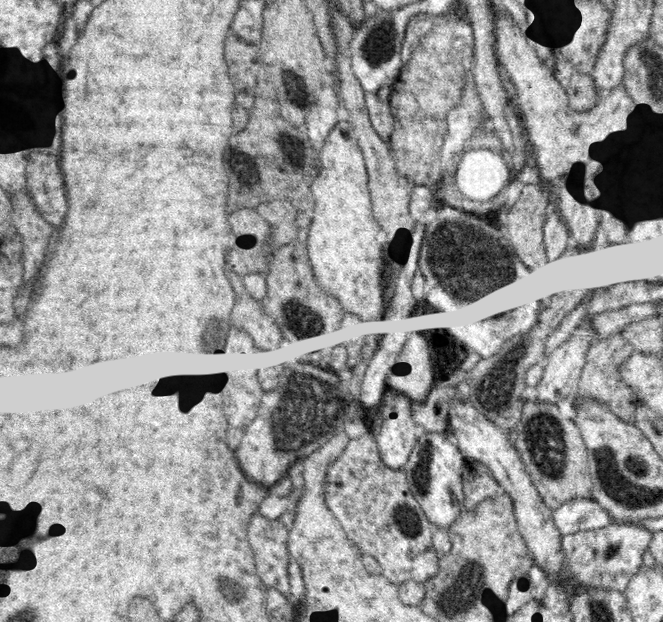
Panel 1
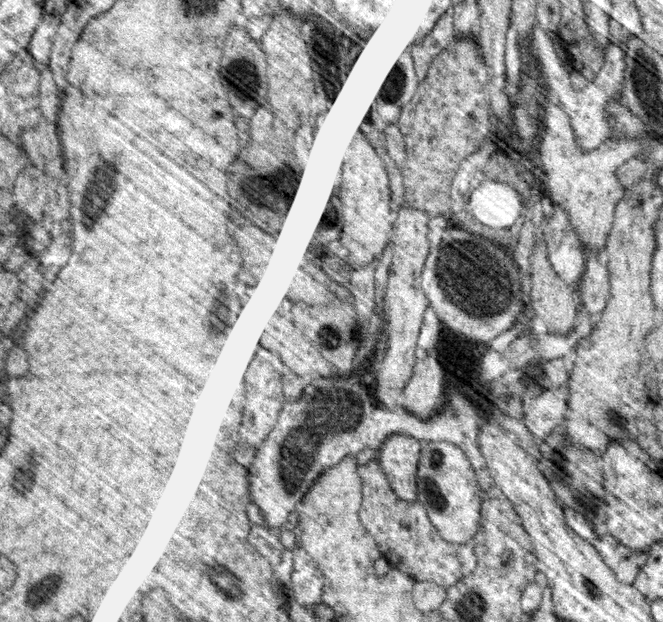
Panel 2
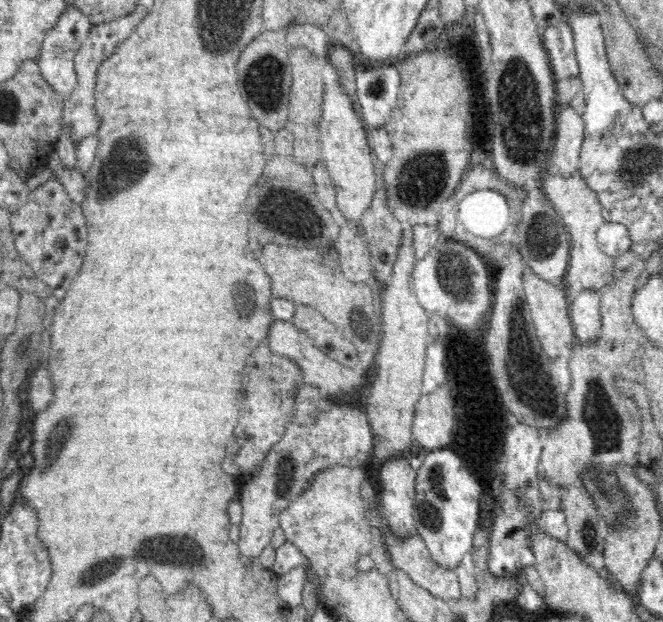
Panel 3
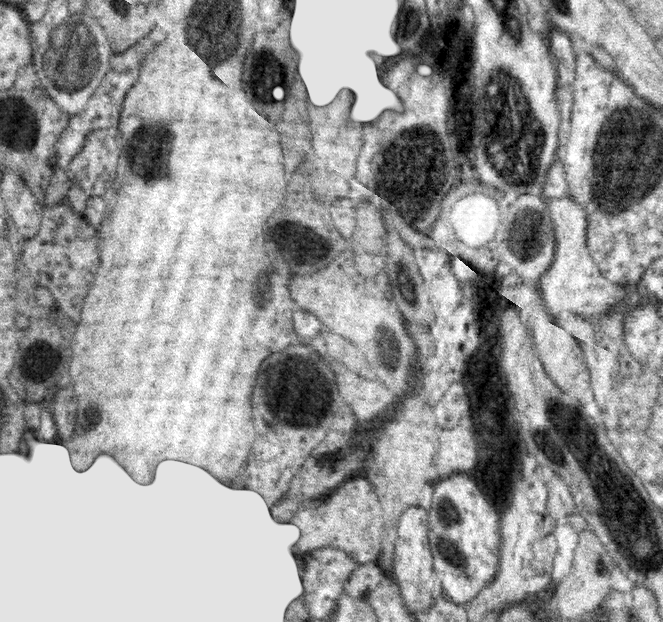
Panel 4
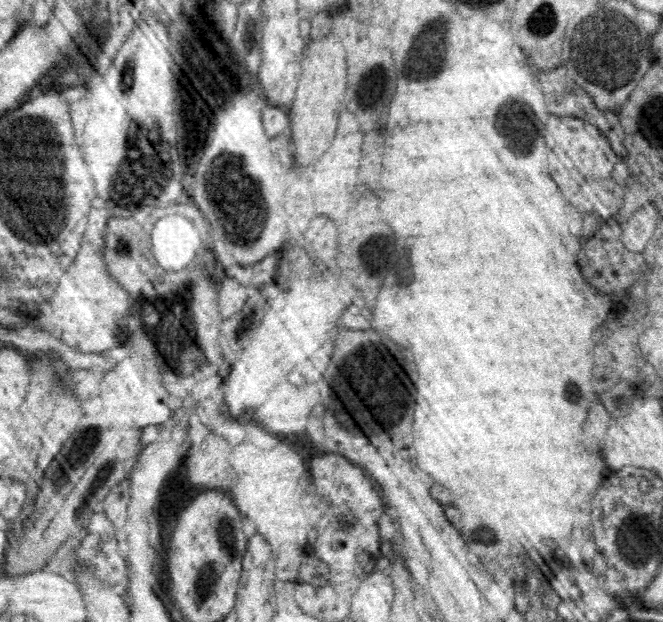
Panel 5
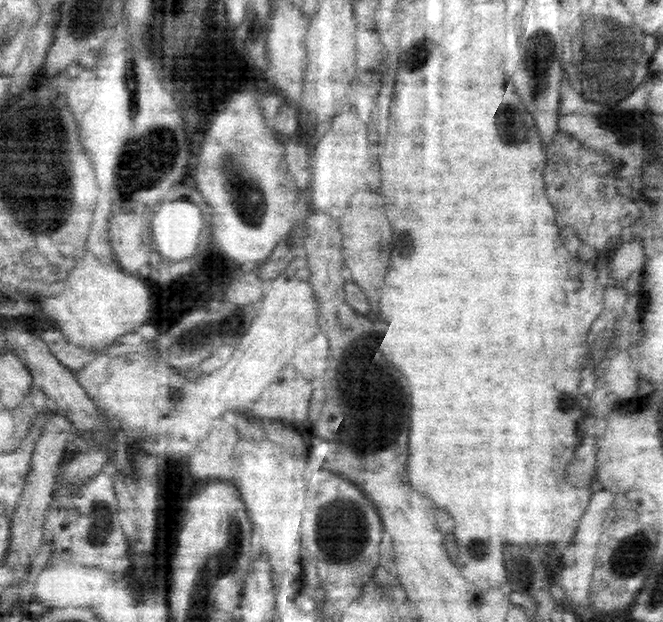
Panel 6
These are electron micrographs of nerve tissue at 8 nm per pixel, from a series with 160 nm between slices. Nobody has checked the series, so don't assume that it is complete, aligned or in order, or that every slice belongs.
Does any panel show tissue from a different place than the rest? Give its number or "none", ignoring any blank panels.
none

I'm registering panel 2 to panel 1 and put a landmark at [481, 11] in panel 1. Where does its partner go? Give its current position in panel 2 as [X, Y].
[497, 31]

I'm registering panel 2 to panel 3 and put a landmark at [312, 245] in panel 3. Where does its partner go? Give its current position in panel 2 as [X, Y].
[324, 251]

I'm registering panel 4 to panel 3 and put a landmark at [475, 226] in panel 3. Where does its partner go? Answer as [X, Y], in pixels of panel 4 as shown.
[464, 219]

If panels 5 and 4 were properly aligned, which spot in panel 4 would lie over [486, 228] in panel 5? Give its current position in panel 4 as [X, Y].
[187, 235]

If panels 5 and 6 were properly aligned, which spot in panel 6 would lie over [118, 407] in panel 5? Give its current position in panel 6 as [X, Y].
[123, 394]

